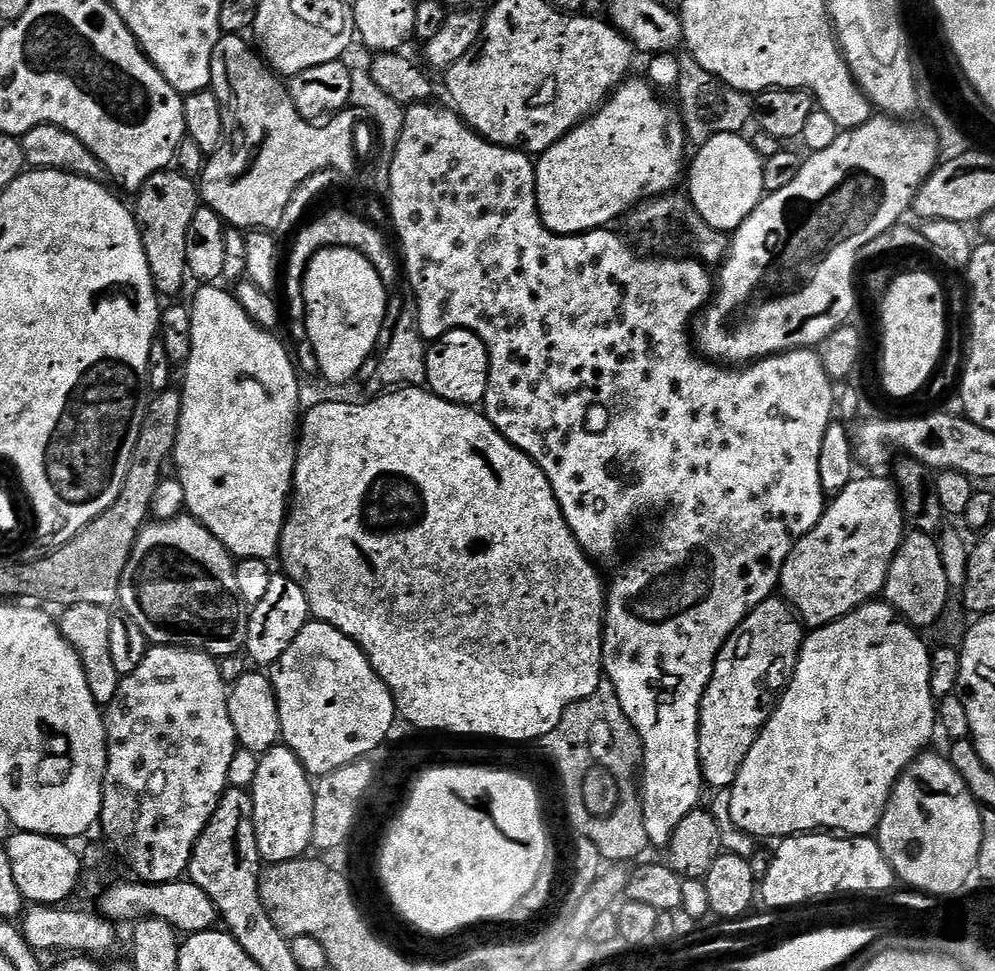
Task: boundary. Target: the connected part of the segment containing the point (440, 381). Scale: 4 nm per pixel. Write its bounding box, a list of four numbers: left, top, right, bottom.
[426,328,489,405]

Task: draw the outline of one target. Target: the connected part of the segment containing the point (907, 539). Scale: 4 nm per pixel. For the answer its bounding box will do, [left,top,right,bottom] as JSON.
[883,531,950,630]

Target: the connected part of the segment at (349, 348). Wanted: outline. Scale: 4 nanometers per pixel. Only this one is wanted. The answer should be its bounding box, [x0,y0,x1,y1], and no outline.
[302,248,390,384]

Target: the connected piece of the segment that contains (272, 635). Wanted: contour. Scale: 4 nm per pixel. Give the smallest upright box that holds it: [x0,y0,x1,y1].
[244,574,310,666]

